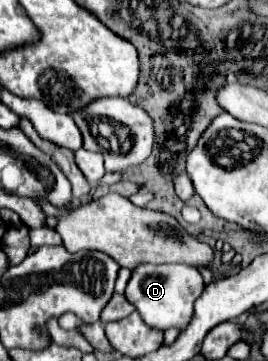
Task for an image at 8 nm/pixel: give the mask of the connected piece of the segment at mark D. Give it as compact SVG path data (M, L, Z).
M138 265L132 271L132 277L126 287L128 301L138 309L142 319L160 331L170 327L184 329L192 317L192 307L196 297L200 297L204 289L202 273L192 265Z

